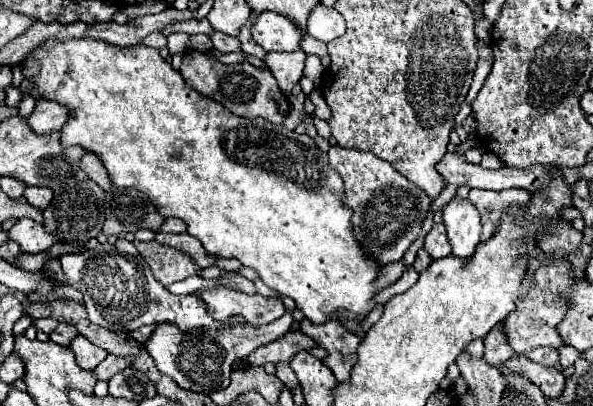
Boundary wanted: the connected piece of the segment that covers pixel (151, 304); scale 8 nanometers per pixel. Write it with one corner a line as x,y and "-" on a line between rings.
116,239
116,243
102,243
96,249
88,249
78,255
58,257
66,281
84,295
84,305
92,323
114,329
114,331
134,331
144,325
154,323
176,323
180,331
190,331
194,327
214,327
220,329
228,323
244,323
240,317
230,317
228,321
214,321
208,315
206,305
196,295
172,295
160,281
154,279
148,263
140,257
134,243

